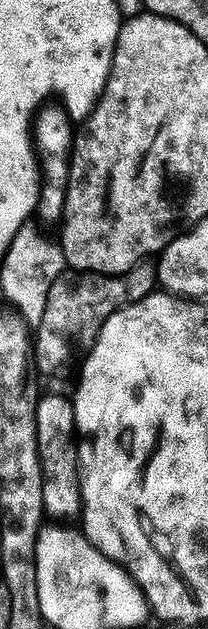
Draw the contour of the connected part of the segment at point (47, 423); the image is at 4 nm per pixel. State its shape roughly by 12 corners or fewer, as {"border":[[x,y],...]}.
{"border":[[38,395],[35,442],[46,517],[81,514],[75,410]]}

